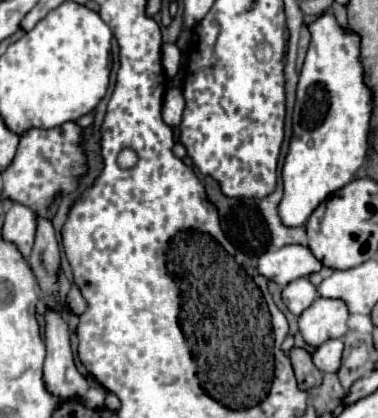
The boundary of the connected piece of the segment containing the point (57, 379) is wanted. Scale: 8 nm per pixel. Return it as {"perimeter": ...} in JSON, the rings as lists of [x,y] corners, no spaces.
{"perimeter":[[[47,309],[45,311],[47,329],[47,357],[43,369],[43,381],[51,395],[57,399],[73,399],[77,393],[87,393],[87,379],[77,371],[73,355],[69,349],[69,329],[63,315]]]}

